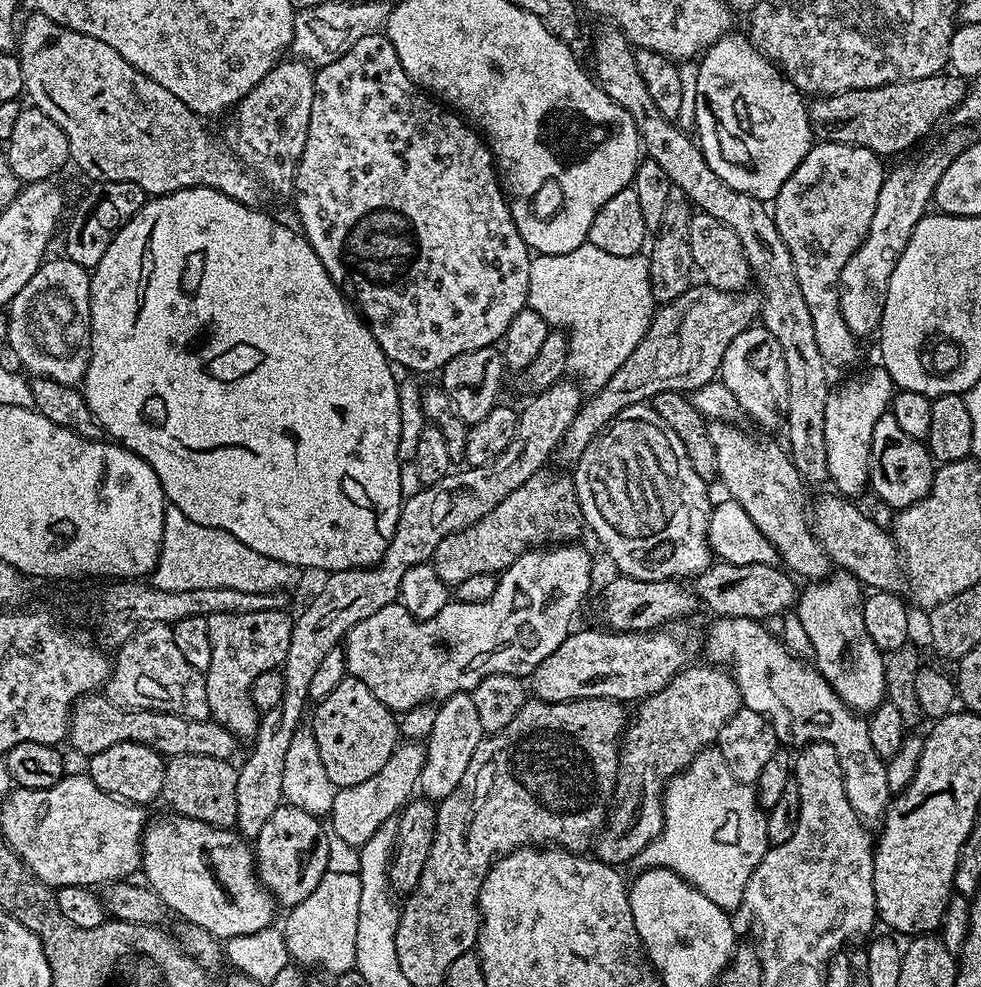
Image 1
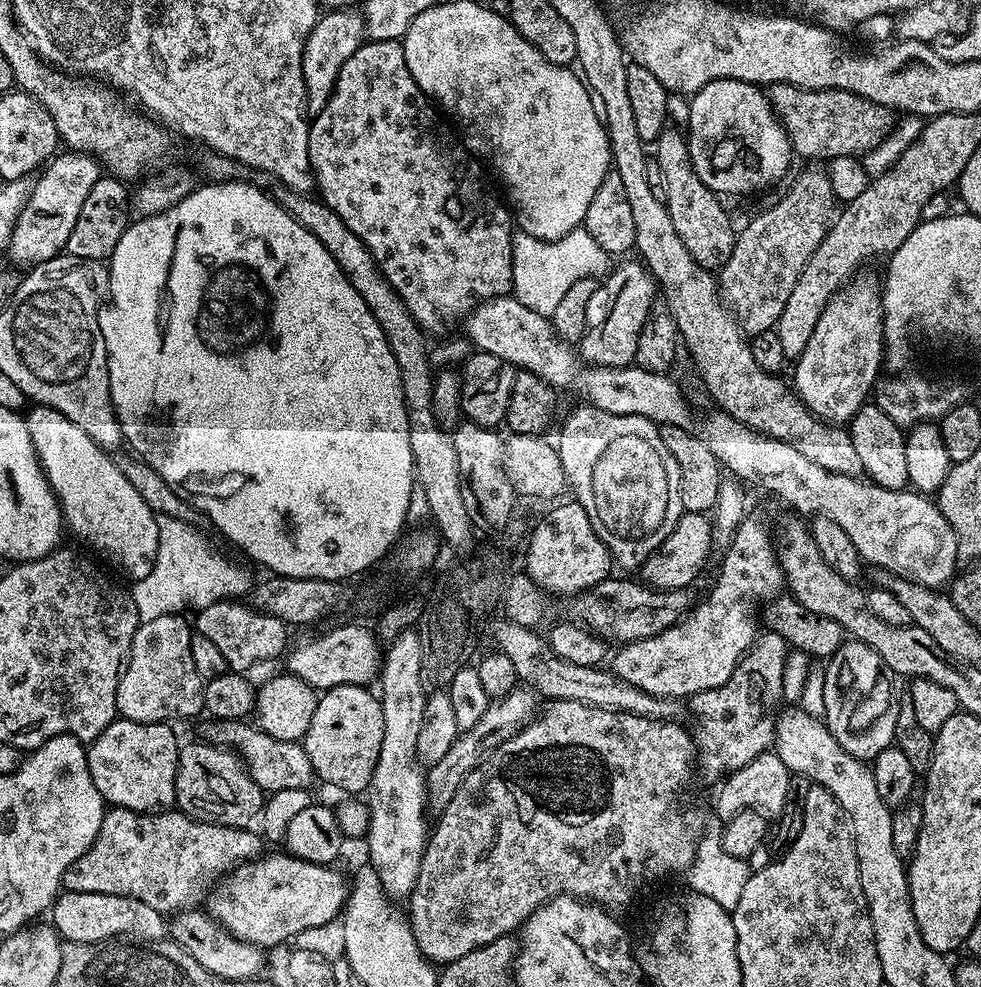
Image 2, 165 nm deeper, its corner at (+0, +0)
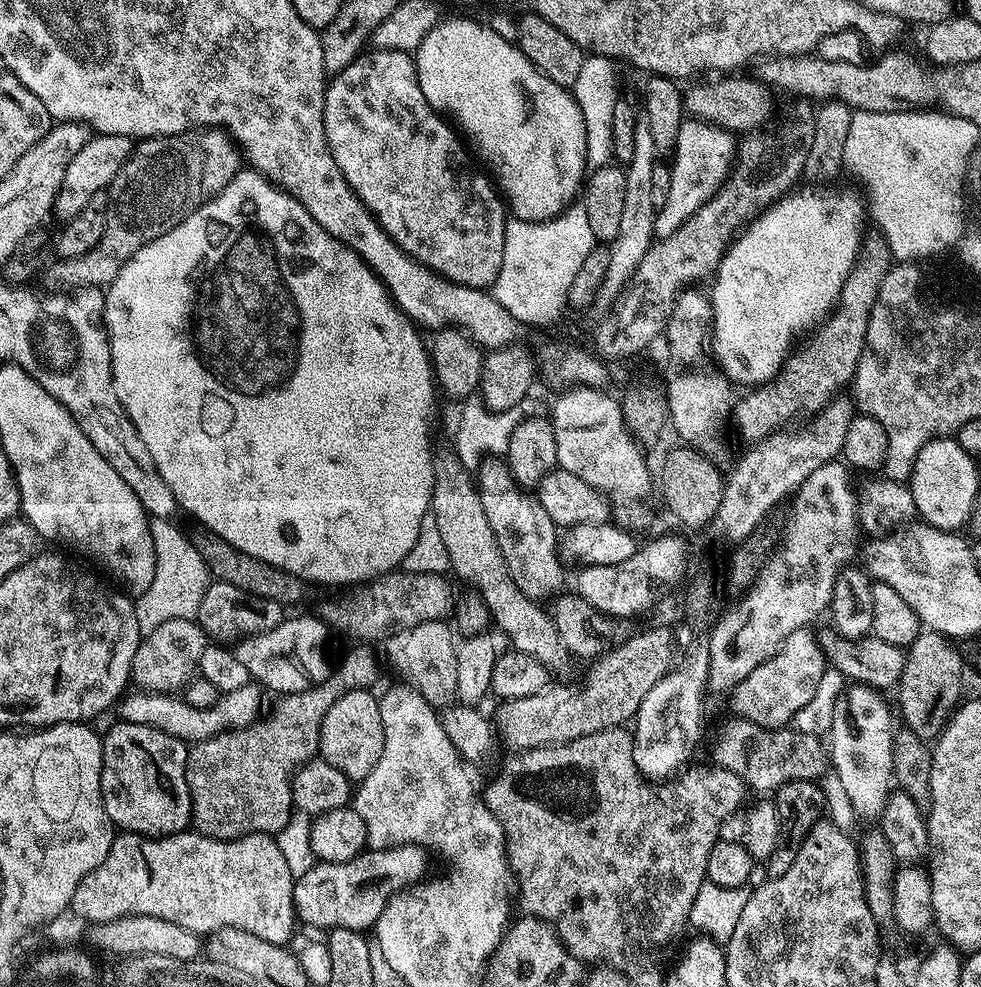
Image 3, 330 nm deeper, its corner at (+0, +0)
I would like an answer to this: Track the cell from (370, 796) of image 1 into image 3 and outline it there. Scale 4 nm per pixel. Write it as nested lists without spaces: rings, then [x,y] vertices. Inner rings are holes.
[[[441,620],[399,629],[387,637],[384,642],[387,656],[396,665],[406,666],[410,678],[415,684],[413,684],[415,691],[423,697],[427,704],[435,708],[449,705],[456,696],[458,680],[456,645],[453,629]]]

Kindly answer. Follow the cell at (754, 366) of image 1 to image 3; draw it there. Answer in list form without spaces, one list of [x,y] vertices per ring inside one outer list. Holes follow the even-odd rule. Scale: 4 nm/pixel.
[[[808,182],[805,183],[805,185],[805,188],[800,188],[801,186],[793,187],[787,194],[781,196],[780,199],[775,200],[774,203],[769,204],[767,208],[763,209],[763,211],[729,243],[728,247],[724,250],[724,255],[720,257],[720,265],[716,267],[714,273],[714,279],[716,279],[716,281],[712,284],[712,292],[710,291],[710,299],[712,302],[710,352],[714,360],[720,363],[721,369],[719,368],[719,371],[723,373],[729,381],[735,382],[737,385],[740,383],[748,384],[744,386],[759,386],[775,380],[781,369],[784,368],[790,353],[793,351],[792,343],[794,343],[799,336],[806,335],[811,328],[814,328],[813,330],[819,329],[832,315],[834,309],[840,303],[840,295],[846,286],[848,275],[850,275],[852,269],[856,267],[858,257],[861,255],[861,253],[859,254],[860,239],[864,236],[864,220],[866,222],[866,204],[862,196],[859,196],[856,192],[851,192],[848,188],[830,188],[834,186],[829,186],[824,182]]]

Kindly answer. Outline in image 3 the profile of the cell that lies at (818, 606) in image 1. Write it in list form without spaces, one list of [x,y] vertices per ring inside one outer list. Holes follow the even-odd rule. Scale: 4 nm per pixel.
[[[852,686],[832,712],[830,764],[842,778],[857,821],[879,821],[888,797],[894,791],[892,779],[892,716],[879,691],[867,686]]]

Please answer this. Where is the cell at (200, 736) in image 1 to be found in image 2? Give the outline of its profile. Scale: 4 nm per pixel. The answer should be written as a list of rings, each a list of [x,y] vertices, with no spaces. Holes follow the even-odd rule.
[[[215,718],[207,721],[209,724],[204,728],[203,739],[218,748],[234,750],[241,757],[247,768],[250,778],[260,791],[265,794],[271,792],[296,792],[299,788],[308,788],[314,781],[314,773],[310,766],[310,758],[306,754],[303,743],[295,740],[279,740],[270,738],[255,723],[240,720],[217,720]]]

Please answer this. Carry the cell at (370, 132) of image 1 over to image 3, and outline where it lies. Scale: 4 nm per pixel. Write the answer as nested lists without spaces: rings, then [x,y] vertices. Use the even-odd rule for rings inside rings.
[[[368,50],[357,56],[353,64],[346,66],[341,72],[335,73],[324,89],[324,129],[326,130],[326,142],[330,146],[334,162],[338,162],[338,170],[342,170],[346,182],[352,187],[353,192],[360,195],[361,202],[372,211],[378,223],[386,230],[386,234],[390,238],[394,238],[396,245],[407,256],[419,260],[421,264],[431,268],[439,276],[453,280],[455,284],[465,284],[467,288],[481,290],[491,289],[498,278],[498,270],[502,270],[504,226],[506,223],[505,201],[498,195],[493,181],[479,167],[476,169],[468,161],[468,156],[464,153],[465,145],[462,143],[461,137],[454,131],[453,125],[441,113],[435,112],[430,106],[430,102],[426,102],[426,94],[422,94],[422,90],[418,86],[416,61],[409,53]]]

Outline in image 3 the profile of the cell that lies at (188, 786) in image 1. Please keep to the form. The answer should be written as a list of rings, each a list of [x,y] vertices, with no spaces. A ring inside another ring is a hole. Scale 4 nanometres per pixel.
[[[352,646],[348,653],[344,656],[344,661],[340,664],[340,669],[333,671],[326,678],[326,682],[322,682],[313,688],[307,688],[301,692],[290,692],[279,697],[280,700],[272,708],[272,713],[261,715],[254,723],[245,728],[236,728],[233,732],[223,732],[214,738],[206,738],[199,740],[197,744],[191,745],[188,750],[188,761],[186,762],[186,782],[190,786],[190,798],[192,799],[192,824],[195,831],[201,832],[204,836],[209,836],[215,840],[237,840],[243,836],[250,834],[277,834],[294,817],[294,805],[292,802],[292,781],[296,777],[296,772],[299,771],[304,764],[308,764],[311,760],[317,759],[320,751],[320,731],[322,730],[322,720],[326,718],[326,714],[330,711],[330,706],[334,706],[334,702],[338,702],[338,698],[342,698],[342,694],[350,694],[354,690],[362,690],[363,692],[375,689],[376,679],[380,676],[380,664],[376,661],[375,656],[366,648],[366,646]]]

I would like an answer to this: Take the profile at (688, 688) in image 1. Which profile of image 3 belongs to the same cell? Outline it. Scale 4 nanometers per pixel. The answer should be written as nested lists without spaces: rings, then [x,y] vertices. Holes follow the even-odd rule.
[[[811,627],[799,628],[786,638],[786,642],[758,670],[746,674],[742,682],[731,689],[732,704],[743,719],[763,728],[783,728],[811,702],[824,680],[824,647],[820,637]]]

